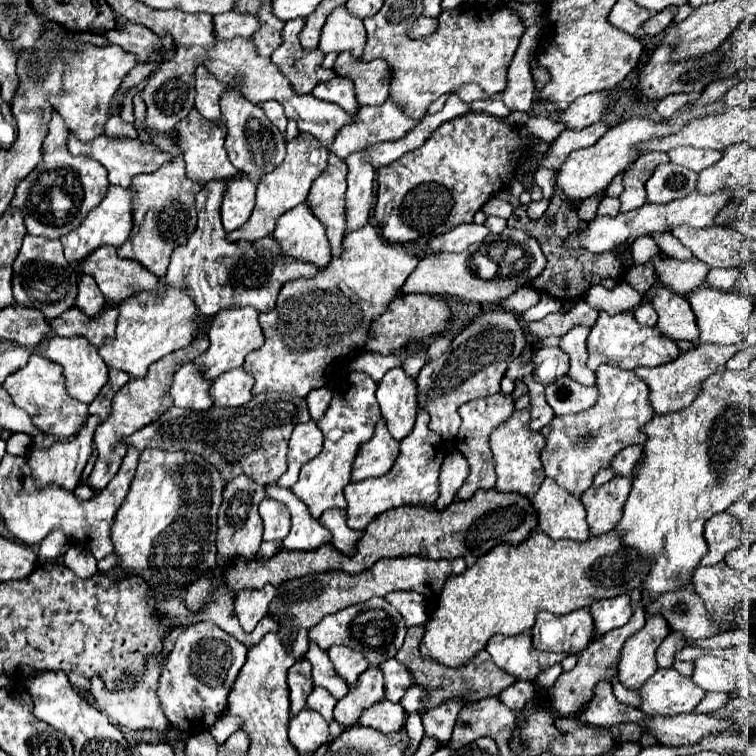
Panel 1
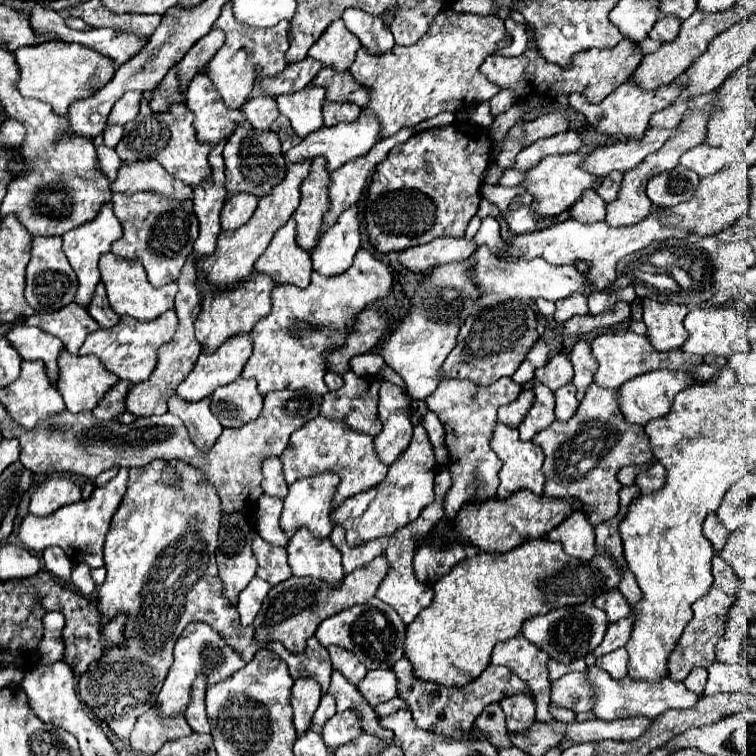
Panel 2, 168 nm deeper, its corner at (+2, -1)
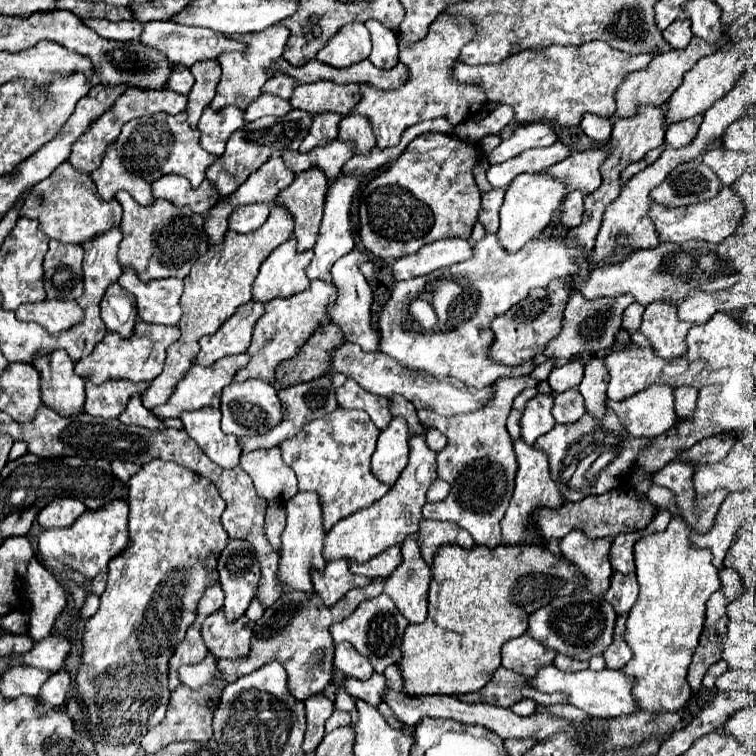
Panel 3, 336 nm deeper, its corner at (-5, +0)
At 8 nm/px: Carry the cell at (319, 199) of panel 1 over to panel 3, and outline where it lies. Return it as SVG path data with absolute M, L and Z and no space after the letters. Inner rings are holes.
M309 168L295 176L289 188L281 190L275 204L283 206L295 220L297 250L305 252L315 246L319 224L323 218L323 204L327 194L327 178L319 168Z

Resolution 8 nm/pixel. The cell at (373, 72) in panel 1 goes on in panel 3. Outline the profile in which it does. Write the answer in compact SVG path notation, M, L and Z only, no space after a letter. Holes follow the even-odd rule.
M319 80L313 84L299 84L293 90L291 106L307 112L337 112L347 116L353 106L361 100L359 84L333 84Z

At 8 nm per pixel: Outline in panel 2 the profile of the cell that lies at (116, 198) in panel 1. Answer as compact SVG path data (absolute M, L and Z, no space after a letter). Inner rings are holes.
M102 205L98 217L94 221L88 221L86 225L80 225L68 233L62 235L62 251L70 261L70 267L74 269L74 273L78 275L78 291L76 291L76 303L78 305L88 305L90 297L94 293L96 283L100 281L100 273L98 273L98 259L102 253L110 251L110 245L122 237L122 225L118 221L118 217L112 211L112 205Z

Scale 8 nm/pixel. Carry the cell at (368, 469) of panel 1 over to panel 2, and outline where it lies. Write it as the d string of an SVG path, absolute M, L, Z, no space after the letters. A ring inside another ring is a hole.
M314 417L304 427L294 431L290 435L290 443L280 455L280 461L284 465L284 479L288 485L292 485L298 477L310 477L314 473L322 471L334 471L340 475L340 485L334 495L334 509L348 497L362 493L374 485L378 485L386 473L388 465L384 465L374 449L374 439L364 433L356 433L346 429L342 423L330 421L326 417Z

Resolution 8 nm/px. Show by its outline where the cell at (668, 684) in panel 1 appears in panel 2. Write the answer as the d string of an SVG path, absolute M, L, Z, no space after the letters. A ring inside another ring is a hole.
M590 667L588 669L588 679L598 689L598 697L596 697L596 703L594 703L592 711L598 719L606 719L606 721L626 719L626 717L636 717L636 715L656 719L658 715L666 713L668 709L692 709L700 699L700 695L686 689L682 681L674 681L668 675L664 675L658 683L632 681L630 677L614 681L606 671L598 671L596 667Z

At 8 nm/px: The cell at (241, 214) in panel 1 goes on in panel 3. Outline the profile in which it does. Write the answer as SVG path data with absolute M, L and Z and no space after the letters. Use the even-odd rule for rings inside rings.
M269 204L237 206L229 216L229 230L233 230L233 232L253 232L267 220L269 212L271 212Z

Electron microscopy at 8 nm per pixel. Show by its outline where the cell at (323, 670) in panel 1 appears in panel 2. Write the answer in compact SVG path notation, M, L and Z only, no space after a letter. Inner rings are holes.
M332 671L332 679L330 679L330 687L328 691L336 697L338 703L338 711L346 711L346 709L358 709L362 719L368 719L368 727L364 727L366 733L376 735L382 739L382 743L392 743L392 733L388 729L382 729L378 725L378 717L374 713L374 709L364 701L362 693L358 691L356 685L352 685L340 671Z

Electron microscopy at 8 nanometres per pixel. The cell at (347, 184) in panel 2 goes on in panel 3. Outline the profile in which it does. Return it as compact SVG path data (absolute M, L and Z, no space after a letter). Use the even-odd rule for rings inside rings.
M353 174L353 176L343 176L339 180L335 180L327 192L327 200L325 200L325 214L323 214L323 222L321 222L321 230L319 230L319 238L315 244L315 256L311 260L311 264L307 266L307 276L309 280L323 280L323 282L331 282L331 266L345 256L347 252L353 250L355 242L353 242L353 232L351 232L351 220L349 220L349 208L351 208L351 198L355 194L355 190L359 188L361 176Z

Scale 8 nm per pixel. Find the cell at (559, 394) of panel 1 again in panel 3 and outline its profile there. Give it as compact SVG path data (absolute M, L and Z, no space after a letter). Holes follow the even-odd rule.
M573 388L567 392L561 392L555 396L555 406L553 406L553 418L557 424L569 424L579 420L585 414L585 402L583 396Z

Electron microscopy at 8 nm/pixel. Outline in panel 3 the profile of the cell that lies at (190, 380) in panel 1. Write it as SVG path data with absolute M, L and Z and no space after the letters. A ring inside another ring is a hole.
M201 408L201 412L185 412L181 416L187 434L201 446L201 450L221 468L239 466L241 446L239 438L221 430L221 414L213 408Z

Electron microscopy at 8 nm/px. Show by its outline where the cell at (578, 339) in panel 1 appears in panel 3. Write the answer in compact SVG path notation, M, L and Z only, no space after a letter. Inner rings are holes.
M593 358L585 366L585 376L583 382L579 384L579 392L585 398L585 408L591 416L601 420L605 416L605 402L607 402L607 384L609 384L609 374L603 364L603 360Z

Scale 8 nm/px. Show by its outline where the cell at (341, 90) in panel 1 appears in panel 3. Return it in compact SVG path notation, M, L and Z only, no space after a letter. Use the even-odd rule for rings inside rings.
M345 116L341 120L339 140L353 142L353 154L369 154L375 148L371 124L363 116Z

